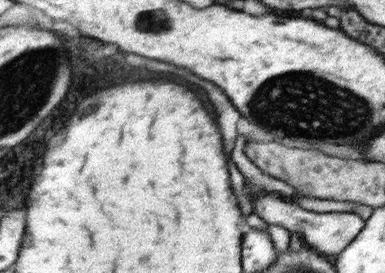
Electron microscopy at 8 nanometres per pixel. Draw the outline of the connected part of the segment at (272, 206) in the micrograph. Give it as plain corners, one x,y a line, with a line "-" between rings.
268,194
252,198
254,213
270,224
278,224
290,233
297,232
301,240
317,250
322,256
339,256
345,248
360,234
364,228
365,220
359,214
346,212
312,212
304,210
279,194

